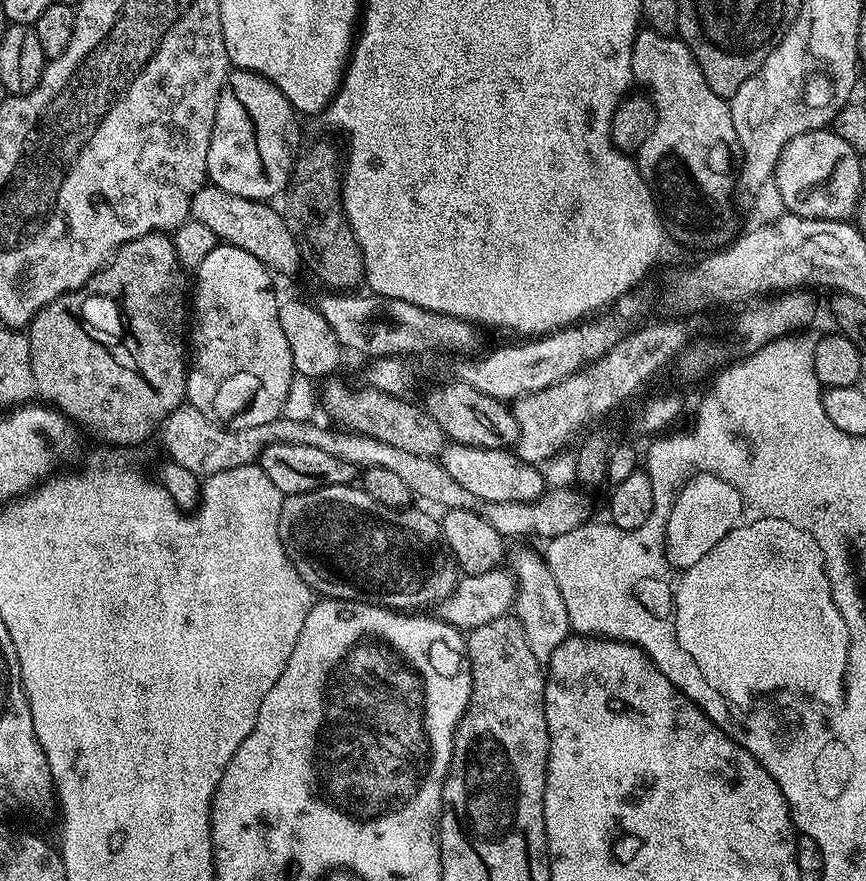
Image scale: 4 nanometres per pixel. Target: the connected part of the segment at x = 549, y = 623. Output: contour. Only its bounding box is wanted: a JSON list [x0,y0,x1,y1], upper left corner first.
[510,549,570,666]

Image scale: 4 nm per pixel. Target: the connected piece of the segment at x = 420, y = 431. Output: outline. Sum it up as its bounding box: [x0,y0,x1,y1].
[318,379,446,458]

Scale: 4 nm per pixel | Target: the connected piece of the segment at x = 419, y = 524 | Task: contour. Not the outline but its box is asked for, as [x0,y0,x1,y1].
[278,484,461,610]

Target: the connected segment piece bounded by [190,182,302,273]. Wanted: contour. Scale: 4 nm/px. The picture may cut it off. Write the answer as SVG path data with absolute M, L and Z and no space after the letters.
M205 183L190 202L191 219L202 222L212 230L217 241L233 244L258 258L264 267L276 272L296 272L302 268L302 257L296 239L290 234L283 215L272 209L271 203L250 198L238 198L238 194L226 194L215 184Z

